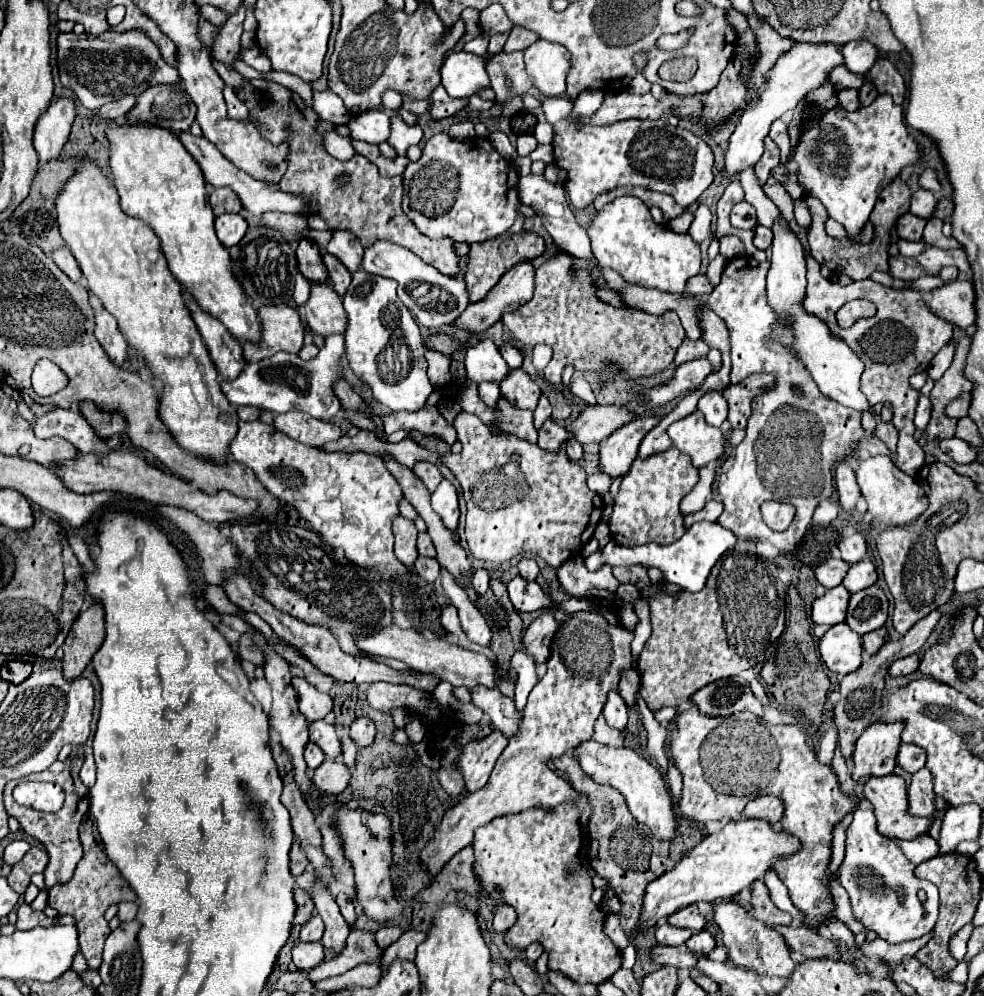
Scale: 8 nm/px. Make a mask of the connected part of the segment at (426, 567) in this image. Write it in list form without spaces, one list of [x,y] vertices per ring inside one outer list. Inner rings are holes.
[[[418,558],[414,562],[414,572],[424,578],[426,582],[434,582],[440,576],[440,564],[436,558]]]

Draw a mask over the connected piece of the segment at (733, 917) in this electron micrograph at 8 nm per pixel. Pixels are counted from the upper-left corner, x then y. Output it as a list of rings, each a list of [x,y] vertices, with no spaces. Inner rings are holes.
[[[720,902],[714,912],[716,912],[714,920],[722,930],[722,942],[728,948],[728,956],[736,966],[754,968],[762,976],[788,978],[792,974],[792,970],[796,968],[796,962],[792,960],[792,950],[786,944],[782,934],[778,934],[774,928],[750,918],[746,914],[746,910],[736,902]]]

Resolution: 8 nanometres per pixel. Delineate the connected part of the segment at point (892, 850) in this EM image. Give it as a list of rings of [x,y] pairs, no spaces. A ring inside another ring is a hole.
[[[862,798],[854,820],[846,830],[846,856],[838,872],[840,884],[846,888],[852,904],[854,918],[866,928],[878,932],[888,944],[898,944],[904,940],[914,940],[928,934],[938,918],[938,888],[932,882],[916,878],[912,864],[894,840],[878,834],[876,816],[872,804]],[[916,892],[926,892],[926,904],[920,904]]]

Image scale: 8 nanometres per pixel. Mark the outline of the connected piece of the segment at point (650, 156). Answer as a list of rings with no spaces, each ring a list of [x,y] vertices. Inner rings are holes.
[[[585,90],[581,92],[574,101],[574,108],[570,118],[560,120],[554,124],[554,162],[558,168],[564,168],[568,172],[568,178],[564,182],[564,188],[568,190],[568,198],[576,210],[582,210],[594,202],[596,196],[610,192],[620,186],[642,186],[654,192],[670,194],[682,208],[688,208],[692,202],[698,200],[698,196],[710,186],[712,182],[712,164],[714,156],[708,144],[692,134],[686,128],[674,128],[670,126],[670,142],[668,142],[668,128],[664,128],[664,122],[654,122],[654,120],[622,120],[610,126],[582,126],[576,128],[574,123],[583,117],[592,116],[602,105],[604,92],[601,90]],[[654,144],[660,148],[654,152]]]

